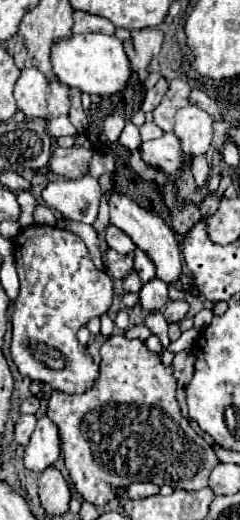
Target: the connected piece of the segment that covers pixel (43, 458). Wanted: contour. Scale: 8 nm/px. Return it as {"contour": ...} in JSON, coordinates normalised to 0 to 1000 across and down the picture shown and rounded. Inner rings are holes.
{"contour":[[[171,800],[129,835],[121,854],[104,858],[104,896],[138,908],[179,908],[196,896],[221,896],[238,881],[246,881],[238,819],[204,800]]]}

